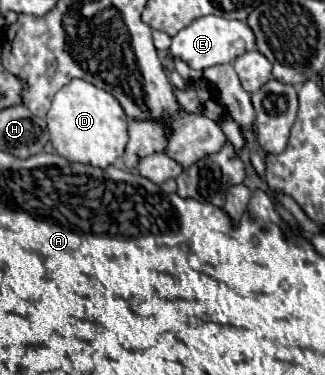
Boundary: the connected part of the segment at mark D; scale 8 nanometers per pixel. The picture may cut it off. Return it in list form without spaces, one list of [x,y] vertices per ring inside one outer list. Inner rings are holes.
[[[72,80],[54,96],[46,120],[52,146],[70,162],[108,168],[124,154],[128,144],[128,116],[120,102],[110,92],[84,80]]]

